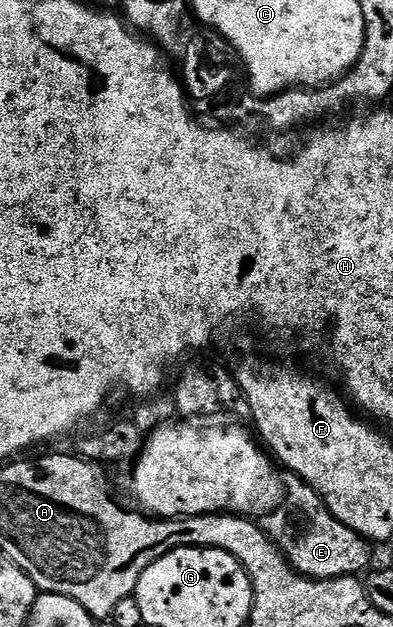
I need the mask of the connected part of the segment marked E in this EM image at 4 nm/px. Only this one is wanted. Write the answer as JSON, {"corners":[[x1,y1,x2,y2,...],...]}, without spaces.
{"corners":[[287,474,285,476,284,499,285,502,287,499,292,506,298,507,299,513,302,514,302,523,306,528,297,535,294,531,285,531,284,528,270,523,265,524,264,530,277,543,278,548,281,549,297,574,311,581,321,581,358,577,371,570,370,562,374,559,373,549,375,550,371,540,348,529,348,525,336,521,328,505,324,505,321,497,304,483,299,475]]}

